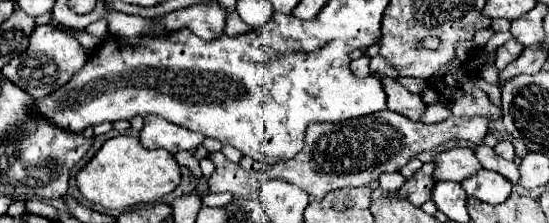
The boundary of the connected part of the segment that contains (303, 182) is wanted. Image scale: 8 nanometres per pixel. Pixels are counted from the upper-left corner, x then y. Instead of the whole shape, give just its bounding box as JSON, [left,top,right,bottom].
[282,111,488,199]

